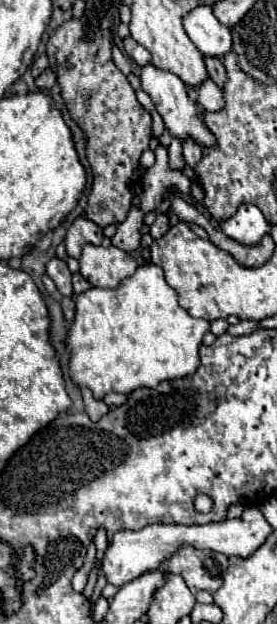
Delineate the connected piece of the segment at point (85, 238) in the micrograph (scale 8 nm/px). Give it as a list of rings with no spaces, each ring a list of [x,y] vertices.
[[[79,216],[67,230],[65,236],[65,246],[67,246],[67,254],[73,258],[81,256],[81,248],[85,244],[95,244],[99,246],[103,240],[103,228],[97,226],[95,222],[91,222],[85,216]]]

